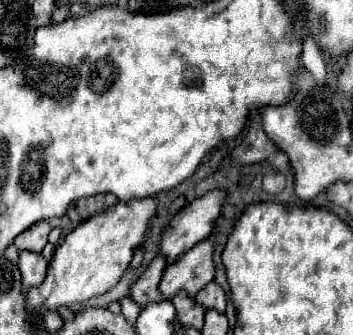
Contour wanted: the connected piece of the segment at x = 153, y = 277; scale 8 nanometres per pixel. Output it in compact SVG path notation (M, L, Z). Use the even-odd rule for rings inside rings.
M156 257L146 271L130 285L130 293L128 297L138 303L138 305L148 305L152 301L160 301L160 291L158 291L158 283L160 283L160 275L164 271L166 263L162 257Z

